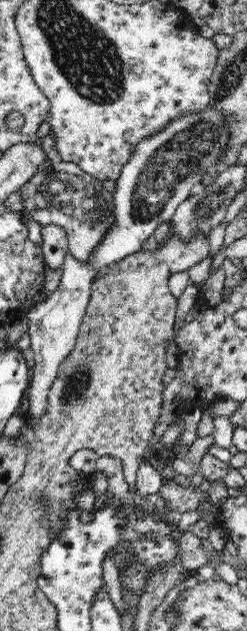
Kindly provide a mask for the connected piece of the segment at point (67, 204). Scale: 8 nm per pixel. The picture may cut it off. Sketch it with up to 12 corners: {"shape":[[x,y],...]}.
{"shape":[[60,161],[24,186],[24,210],[88,260],[112,220],[112,191]]}

